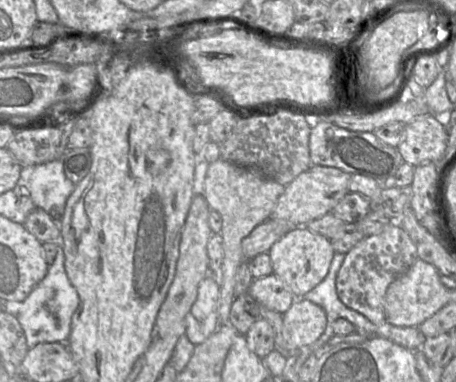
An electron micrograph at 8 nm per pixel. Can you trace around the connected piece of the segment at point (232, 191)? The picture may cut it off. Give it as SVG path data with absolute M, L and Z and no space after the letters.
M218 159L208 166L206 178L202 186L202 194L210 209L217 211L222 218L220 235L223 239L224 258L221 269L224 278L218 301L219 325L229 323L229 313L235 299L236 274L241 264L245 261L241 247L242 240L256 226L271 217L277 201L284 190L285 186L255 169L242 167L223 159Z

